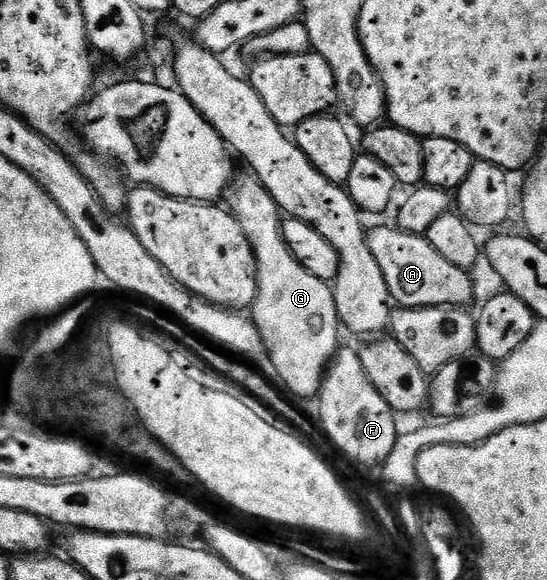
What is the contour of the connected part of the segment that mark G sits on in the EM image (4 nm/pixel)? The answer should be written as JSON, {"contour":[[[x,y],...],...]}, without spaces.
{"contour":[[[238,176],[231,181],[230,188],[224,195],[224,202],[240,224],[240,228],[244,228],[244,236],[248,236],[248,244],[252,244],[254,259],[258,265],[258,291],[254,297],[252,317],[262,337],[265,353],[268,358],[270,354],[270,362],[278,373],[277,381],[291,395],[299,399],[313,399],[322,387],[322,381],[326,379],[326,369],[340,349],[340,341],[338,342],[340,323],[336,312],[334,287],[331,283],[320,280],[320,276],[312,276],[312,272],[308,272],[308,268],[304,268],[304,264],[300,264],[300,260],[292,256],[292,248],[288,248],[282,235],[284,215],[278,209],[276,200],[272,200],[268,188],[264,188],[264,184],[260,184],[258,178],[245,177]]]}

